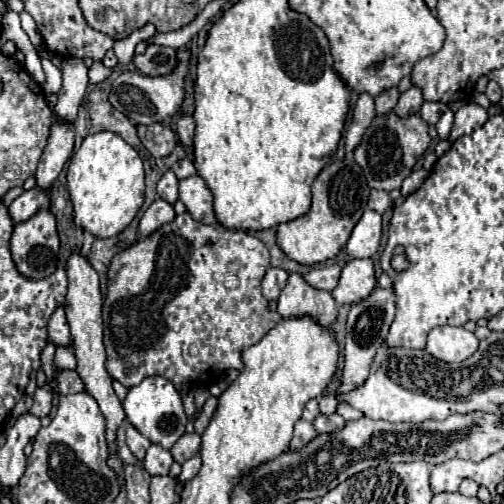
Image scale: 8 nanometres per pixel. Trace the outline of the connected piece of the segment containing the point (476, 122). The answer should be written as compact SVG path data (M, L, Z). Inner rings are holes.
M465 104L463 108L459 108L455 112L455 124L453 124L453 130L451 130L451 136L449 136L449 142L455 142L459 136L465 136L465 134L471 134L477 126L481 126L483 122L487 120L487 112L479 106L479 104Z

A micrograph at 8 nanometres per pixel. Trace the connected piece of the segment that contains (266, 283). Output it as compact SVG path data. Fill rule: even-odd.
M269 268L267 274L265 274L265 278L263 278L263 296L267 300L277 300L279 294L281 294L281 290L287 284L287 278L289 278L289 274L285 270L281 270L281 268Z

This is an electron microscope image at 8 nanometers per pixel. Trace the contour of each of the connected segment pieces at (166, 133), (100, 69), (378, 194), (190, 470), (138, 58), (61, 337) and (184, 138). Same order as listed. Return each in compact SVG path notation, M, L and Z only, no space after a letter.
M151 124L151 126L137 126L139 138L143 146L155 156L155 158L165 158L169 156L175 146L177 146L177 136L171 128L165 124Z
M93 62L93 66L89 68L89 82L91 84L99 84L99 82L103 82L105 78L109 78L111 76L111 68L107 68L107 66L103 66L103 62Z
M371 190L369 194L369 208L383 214L391 206L391 198L385 190Z
M201 450L183 464L183 472L181 472L181 476L179 476L179 482L183 484L185 480L193 478L193 476L199 472L199 468L201 468Z
M149 44L145 54L135 54L133 64L139 72L147 76L163 76L169 74L175 66L175 48Z
M59 306L51 318L49 318L49 342L55 346L67 348L71 344L71 334L69 334L69 324L65 320L65 306Z
M183 114L177 120L177 136L179 136L179 142L183 146L191 146L193 144L193 132L195 132L195 120L191 116Z

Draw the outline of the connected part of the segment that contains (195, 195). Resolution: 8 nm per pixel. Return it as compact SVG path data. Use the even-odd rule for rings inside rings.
M191 176L179 182L179 200L195 222L207 226L219 224L213 210L213 194L201 176Z

